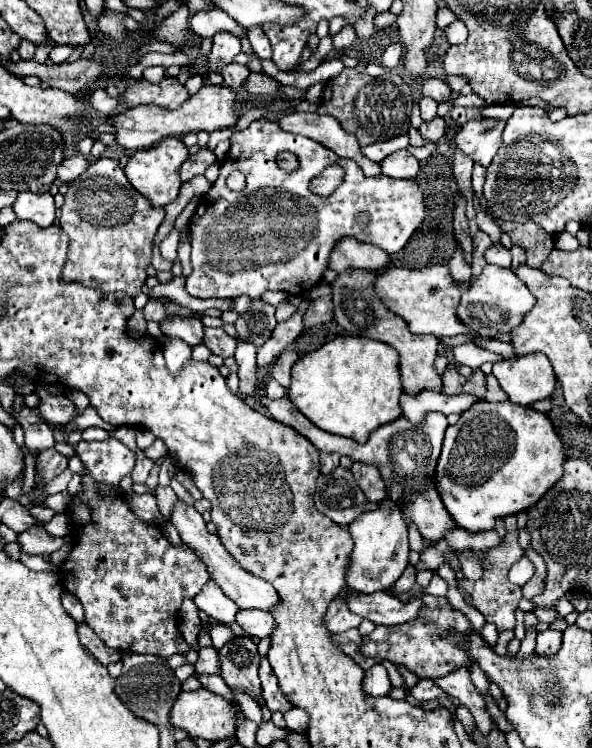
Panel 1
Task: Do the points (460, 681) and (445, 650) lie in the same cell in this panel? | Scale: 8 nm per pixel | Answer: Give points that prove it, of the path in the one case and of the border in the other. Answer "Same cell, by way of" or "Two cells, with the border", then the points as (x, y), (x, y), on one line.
Two cells, with the border (433, 679), (444, 677), (446, 676), (446, 674), (451, 674), (452, 670), (460, 669), (462, 666), (469, 667)

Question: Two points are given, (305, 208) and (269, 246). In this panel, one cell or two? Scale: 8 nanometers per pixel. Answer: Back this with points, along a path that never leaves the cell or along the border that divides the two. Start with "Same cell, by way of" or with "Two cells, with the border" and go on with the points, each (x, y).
Same cell, by way of (286, 227)

